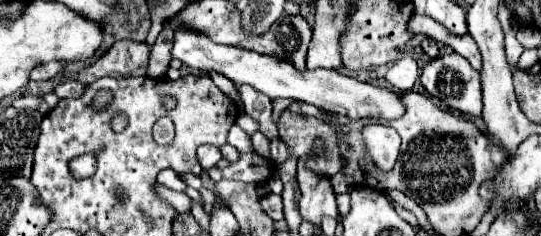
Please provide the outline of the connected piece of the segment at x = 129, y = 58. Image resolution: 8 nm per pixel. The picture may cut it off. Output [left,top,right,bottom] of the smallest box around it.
[75,41,149,85]

